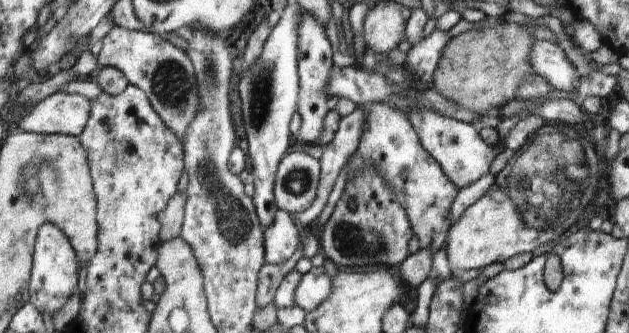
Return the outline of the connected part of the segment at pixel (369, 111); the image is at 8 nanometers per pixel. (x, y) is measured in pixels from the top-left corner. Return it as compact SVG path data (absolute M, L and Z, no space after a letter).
M385 101L357 105L356 108L365 113L365 131L358 152L347 163L349 167L347 183L355 179L355 174L363 163L375 163L381 177L387 181L387 187L394 192L397 201L406 212L412 233L419 238L420 249L429 249L435 254L444 247L448 232L453 225L449 219L450 206L457 196L459 187L455 187L455 183L443 173L439 161L423 149L419 135L409 122L408 113L395 109Z

